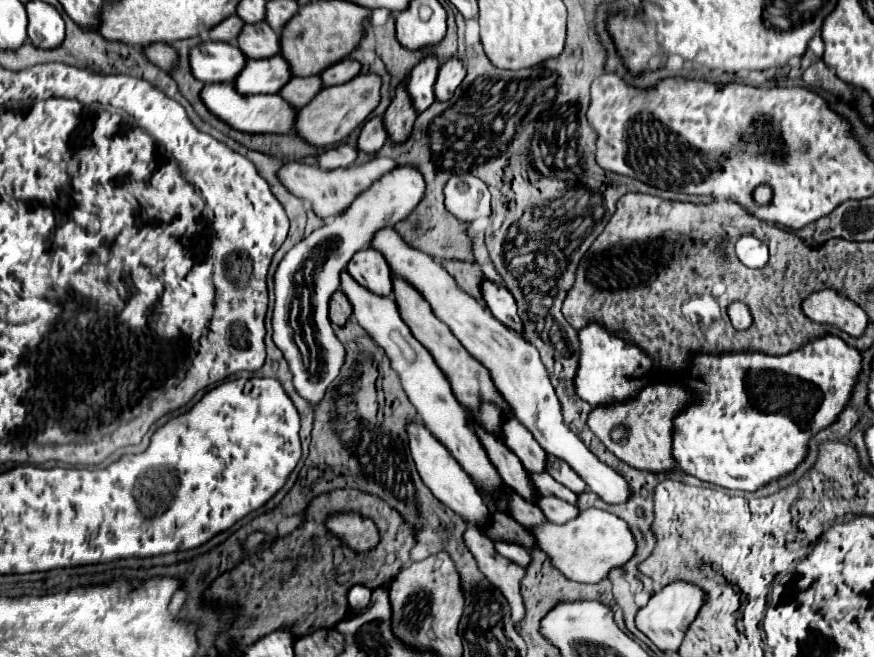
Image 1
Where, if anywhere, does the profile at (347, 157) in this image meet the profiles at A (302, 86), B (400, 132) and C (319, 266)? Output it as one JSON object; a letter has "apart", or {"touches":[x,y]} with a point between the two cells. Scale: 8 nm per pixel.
{"A":"apart","B":"apart","C":"apart"}

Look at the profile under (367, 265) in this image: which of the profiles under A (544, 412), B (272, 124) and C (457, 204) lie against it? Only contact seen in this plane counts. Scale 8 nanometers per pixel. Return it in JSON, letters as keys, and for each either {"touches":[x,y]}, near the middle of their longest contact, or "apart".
{"A":{"touches":[380,253]},"B":"apart","C":"apart"}

